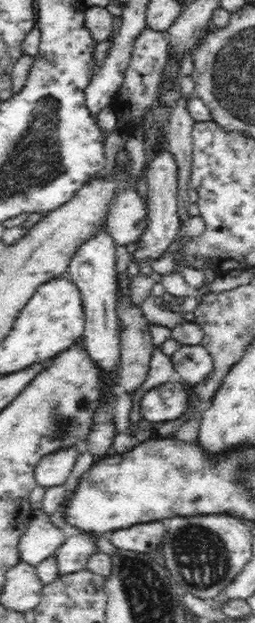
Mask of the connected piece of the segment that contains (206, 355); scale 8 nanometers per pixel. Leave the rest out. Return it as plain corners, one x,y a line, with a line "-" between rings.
202,344
183,345
170,356
175,379
190,385
206,381
213,370
213,357

